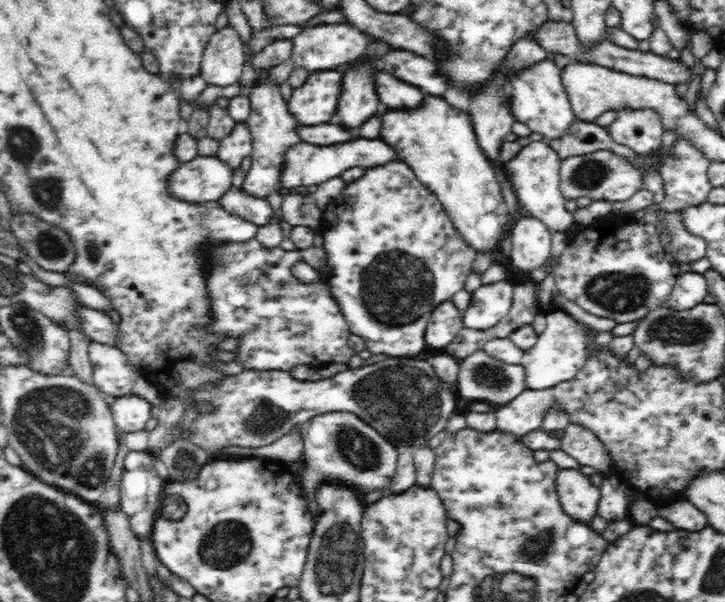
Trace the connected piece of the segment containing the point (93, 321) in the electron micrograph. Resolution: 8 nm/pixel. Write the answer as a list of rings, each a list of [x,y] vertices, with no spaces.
[[[82,306],[77,309],[77,318],[83,332],[91,341],[118,347],[119,342],[116,342],[115,339],[114,321],[107,313]]]

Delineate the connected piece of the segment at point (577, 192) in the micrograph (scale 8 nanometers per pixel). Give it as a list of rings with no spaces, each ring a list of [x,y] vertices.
[[[597,150],[590,154],[561,159],[559,187],[566,200],[589,196],[592,200],[620,202],[632,198],[638,190],[645,188],[642,174],[644,169],[636,167],[628,158],[609,150]]]

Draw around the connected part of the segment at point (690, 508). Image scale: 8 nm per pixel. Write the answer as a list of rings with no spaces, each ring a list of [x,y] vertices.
[[[674,499],[656,508],[659,516],[672,523],[676,529],[694,532],[708,525],[706,515],[698,509],[694,510],[695,506],[685,499]]]

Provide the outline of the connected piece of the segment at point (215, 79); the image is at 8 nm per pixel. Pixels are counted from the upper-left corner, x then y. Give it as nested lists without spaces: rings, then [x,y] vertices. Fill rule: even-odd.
[[[230,24],[214,32],[206,45],[199,76],[208,85],[227,87],[238,82],[246,64],[244,44]]]

